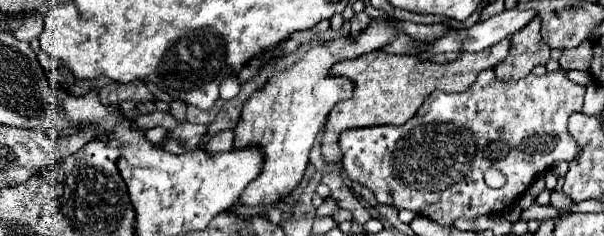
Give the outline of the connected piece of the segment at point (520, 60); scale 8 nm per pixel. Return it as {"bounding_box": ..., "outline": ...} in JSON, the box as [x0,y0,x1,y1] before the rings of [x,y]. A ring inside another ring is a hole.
{"bounding_box":[497,18,549,80],"outline":[[[533,18],[529,26],[511,36],[509,54],[501,62],[501,66],[497,66],[499,76],[519,80],[527,76],[533,70],[533,66],[545,66],[545,62],[549,60],[549,46],[541,42],[539,26],[535,26],[535,20],[539,18]]]}

